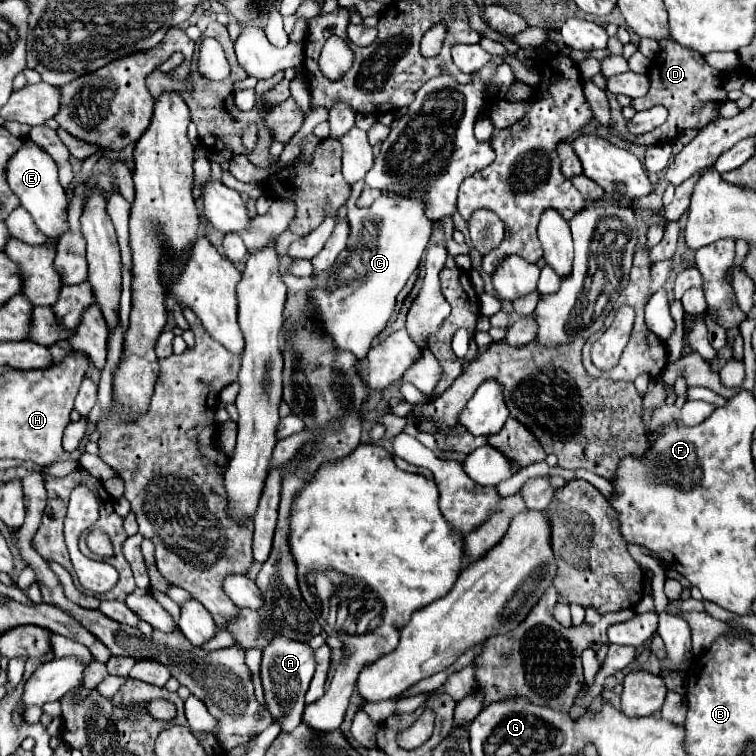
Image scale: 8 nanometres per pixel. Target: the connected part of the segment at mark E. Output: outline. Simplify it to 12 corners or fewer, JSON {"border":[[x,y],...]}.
{"border":[[34,141],[8,161],[8,185],[48,239],[70,229],[54,159]]}

